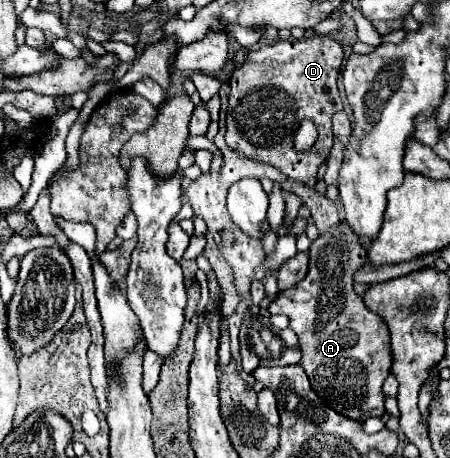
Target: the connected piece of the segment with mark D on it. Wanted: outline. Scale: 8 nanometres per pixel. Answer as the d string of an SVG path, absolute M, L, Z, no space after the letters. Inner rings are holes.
M314 35L308 39L286 39L286 41L276 41L270 45L260 47L258 51L252 49L240 69L236 69L230 77L230 107L226 115L226 143L242 153L248 159L256 159L262 163L270 163L272 167L280 169L286 177L292 181L304 183L308 187L316 185L316 175L318 167L328 159L328 153L334 143L332 135L332 115L342 111L342 99L336 87L336 79L340 73L344 61L344 51L342 45L336 43L330 37L324 35ZM310 119L314 121L318 129L318 139L308 151L296 151L294 149L294 129L300 125L300 121Z

